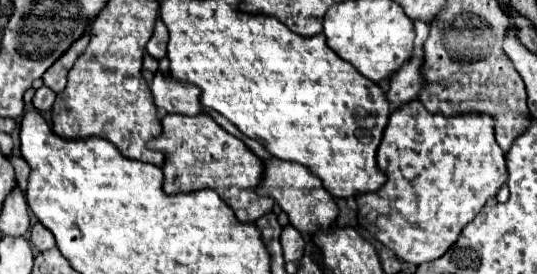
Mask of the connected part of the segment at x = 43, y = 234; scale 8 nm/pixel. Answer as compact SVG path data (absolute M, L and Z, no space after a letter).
M35 223L31 227L31 245L37 251L47 251L47 249L55 247L55 237L41 223Z

